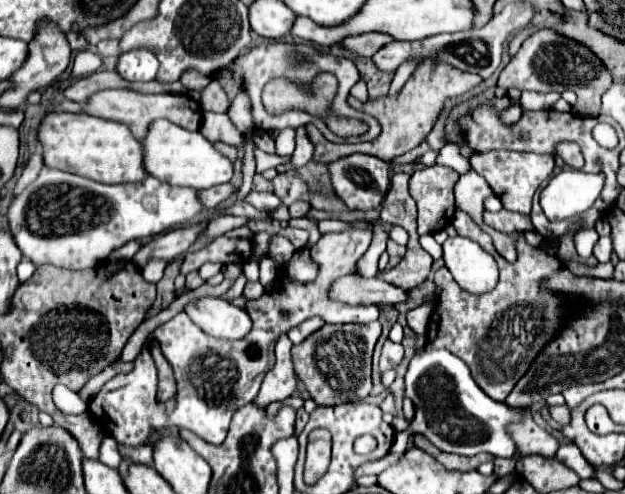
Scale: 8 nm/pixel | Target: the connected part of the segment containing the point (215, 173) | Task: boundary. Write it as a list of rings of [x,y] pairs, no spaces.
[[[155,120],[149,124],[147,136],[143,138],[143,166],[147,168],[149,176],[157,180],[163,180],[171,186],[187,186],[195,190],[225,184],[233,176],[233,162],[217,152],[201,132],[177,128],[167,120]]]

